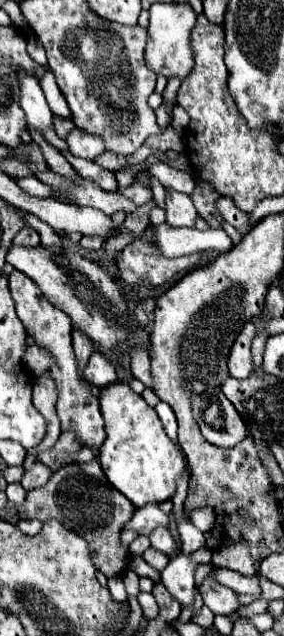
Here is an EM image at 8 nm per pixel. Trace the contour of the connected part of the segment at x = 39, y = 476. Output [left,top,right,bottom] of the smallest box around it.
[20,463,52,491]

